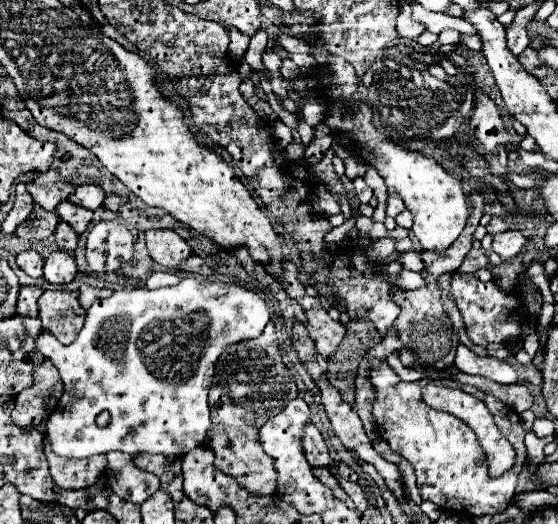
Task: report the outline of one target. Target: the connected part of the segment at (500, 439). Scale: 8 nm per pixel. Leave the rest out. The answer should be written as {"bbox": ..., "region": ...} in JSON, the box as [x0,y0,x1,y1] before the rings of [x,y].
{"bbox":[423,384,515,476],"region":[[[427,384],[423,388],[423,400],[435,408],[435,410],[441,410],[441,412],[449,412],[453,416],[457,416],[459,420],[463,420],[465,424],[469,424],[469,428],[477,434],[479,438],[479,444],[483,446],[485,454],[487,454],[487,462],[489,462],[489,474],[491,476],[497,476],[497,474],[503,474],[507,472],[509,468],[513,468],[515,464],[515,450],[513,446],[509,444],[509,440],[505,440],[505,436],[501,436],[501,430],[495,426],[493,422],[493,416],[491,412],[487,410],[485,402],[461,392],[459,388],[449,388],[449,386],[435,386],[435,384]]]}

